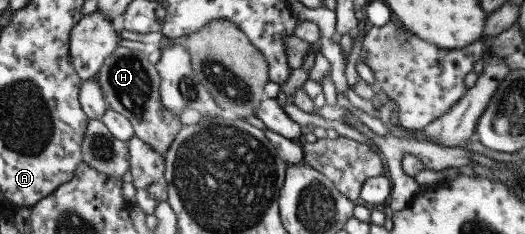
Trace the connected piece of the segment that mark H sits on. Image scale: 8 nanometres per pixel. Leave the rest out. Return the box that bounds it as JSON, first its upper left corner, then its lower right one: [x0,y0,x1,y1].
[96,47,184,157]

